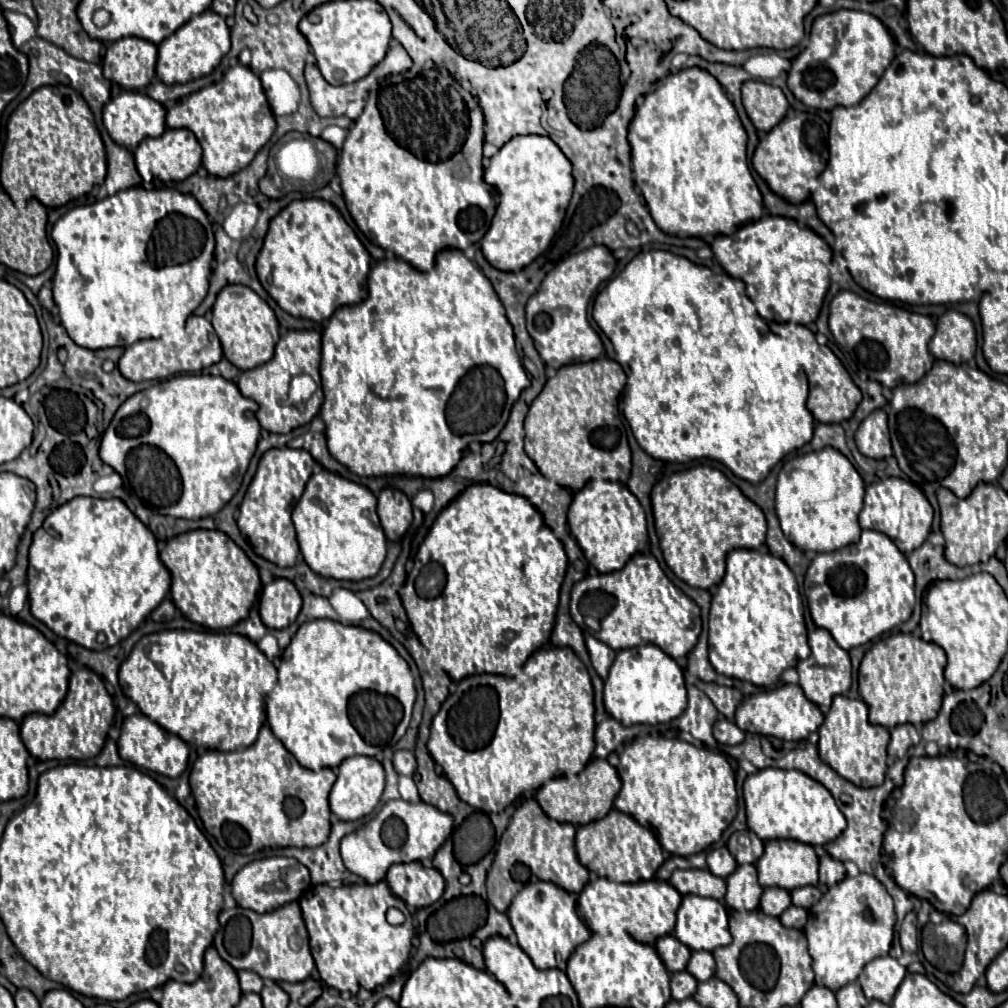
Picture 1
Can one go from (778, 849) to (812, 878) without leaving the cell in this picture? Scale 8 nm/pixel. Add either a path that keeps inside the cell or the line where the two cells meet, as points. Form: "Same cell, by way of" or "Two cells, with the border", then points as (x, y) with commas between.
Same cell, by way of (791, 865)

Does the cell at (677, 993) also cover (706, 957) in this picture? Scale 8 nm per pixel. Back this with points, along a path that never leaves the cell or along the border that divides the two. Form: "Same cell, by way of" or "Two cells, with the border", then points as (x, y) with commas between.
Two cells, with the border (685, 971), (688, 971), (690, 974), (692, 974), (692, 976), (694, 976), (694, 978), (696, 978), (696, 980), (699, 983)

